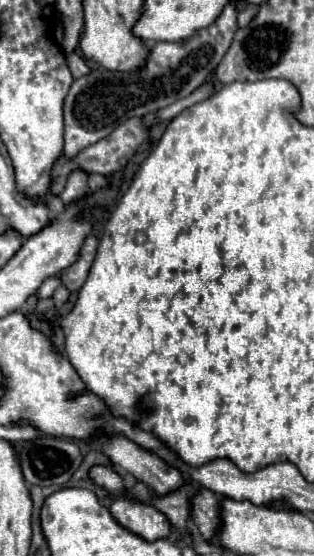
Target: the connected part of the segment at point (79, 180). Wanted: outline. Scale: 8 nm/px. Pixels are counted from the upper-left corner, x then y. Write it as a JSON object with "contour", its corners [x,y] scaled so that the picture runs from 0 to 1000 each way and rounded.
{"contour":[[[229,306],[223,317],[217,317],[217,331],[204,338],[204,345],[191,349],[197,363],[217,367],[217,363],[236,363],[242,356],[261,356],[268,345],[274,345],[274,324],[280,324],[280,313],[268,306]]]}

